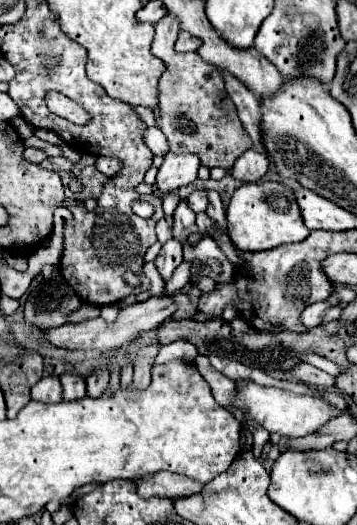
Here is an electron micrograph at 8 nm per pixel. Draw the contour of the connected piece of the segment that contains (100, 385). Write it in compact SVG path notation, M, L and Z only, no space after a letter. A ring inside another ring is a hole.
M98 371L98 373L92 373L86 377L86 387L88 387L88 397L98 397L106 391L108 387L108 377L106 371Z

